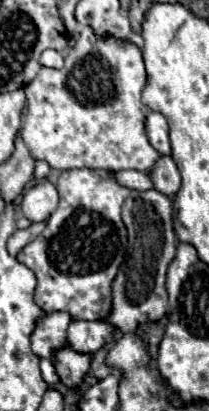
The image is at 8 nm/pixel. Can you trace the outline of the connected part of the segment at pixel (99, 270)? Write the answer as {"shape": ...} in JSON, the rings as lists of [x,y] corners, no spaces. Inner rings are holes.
{"shape":[[[67,169],[57,181],[59,207],[49,217],[43,233],[33,239],[21,253],[17,261],[27,265],[35,277],[35,303],[45,311],[67,311],[71,317],[85,317],[87,321],[99,321],[109,315],[111,309],[111,281],[123,263],[127,249],[127,231],[121,221],[121,205],[129,195],[127,187],[117,185],[109,171],[103,169]]]}

